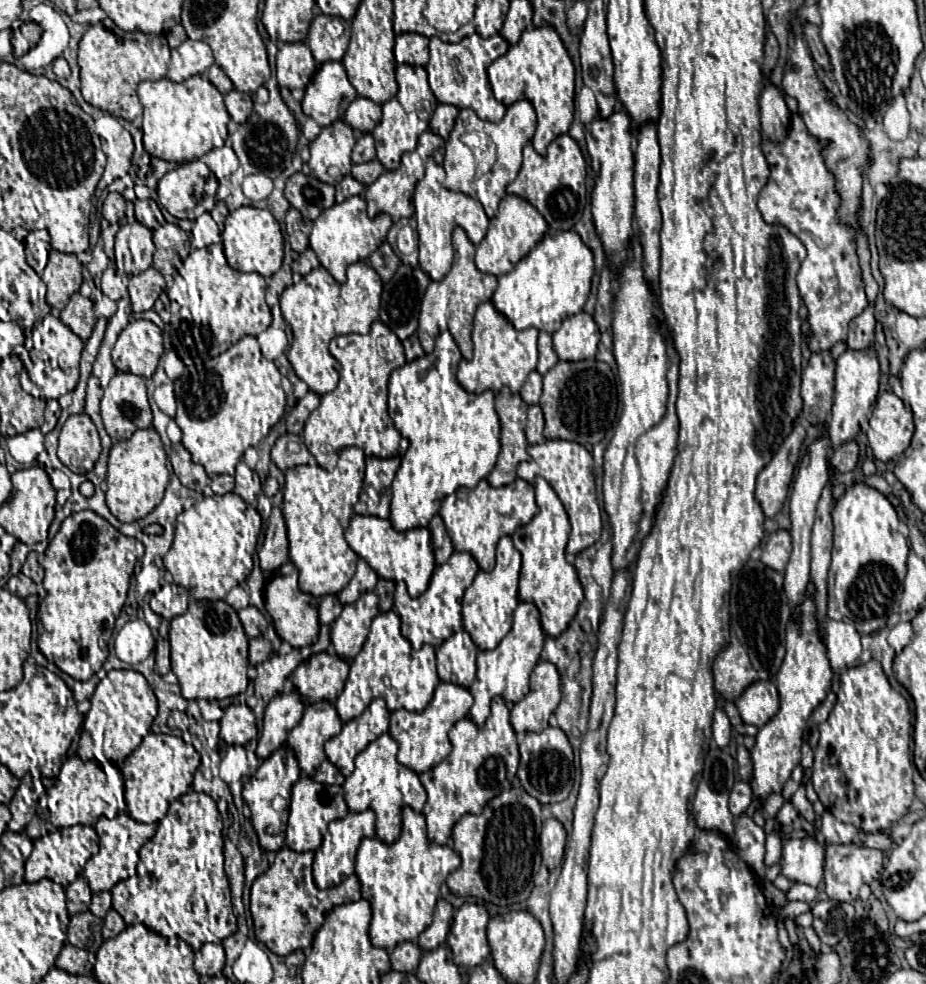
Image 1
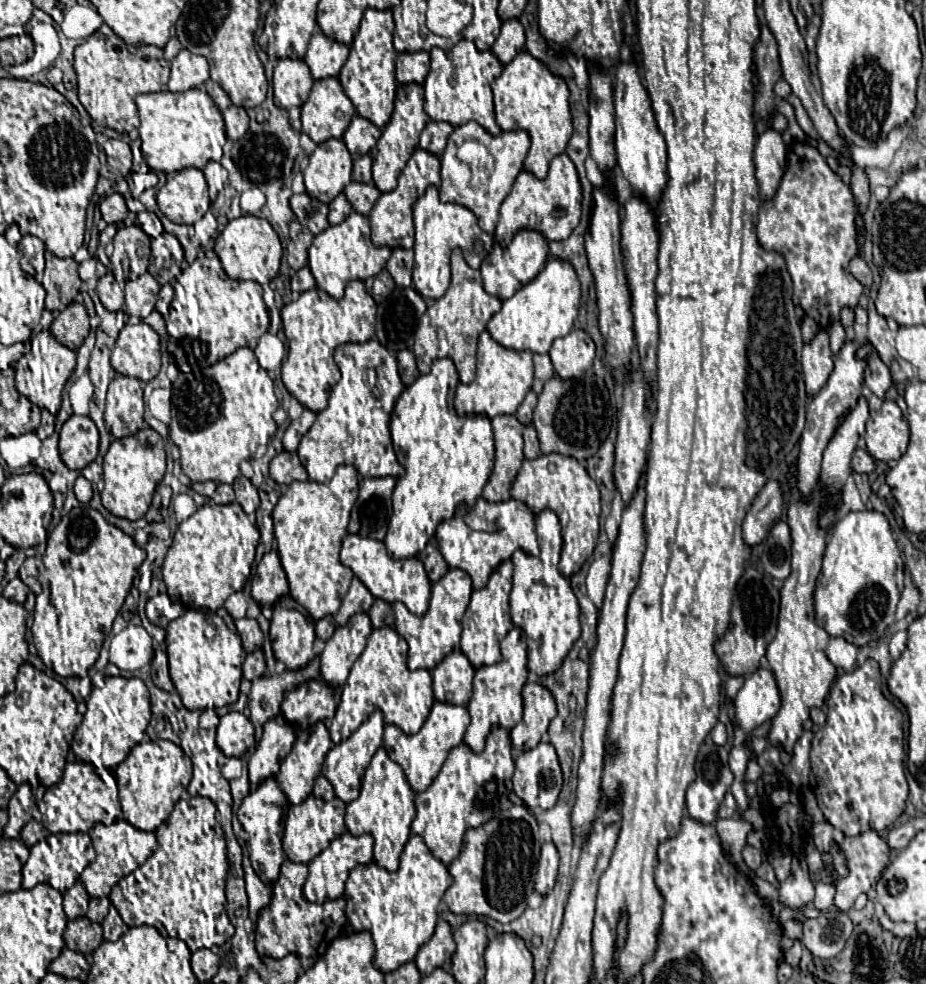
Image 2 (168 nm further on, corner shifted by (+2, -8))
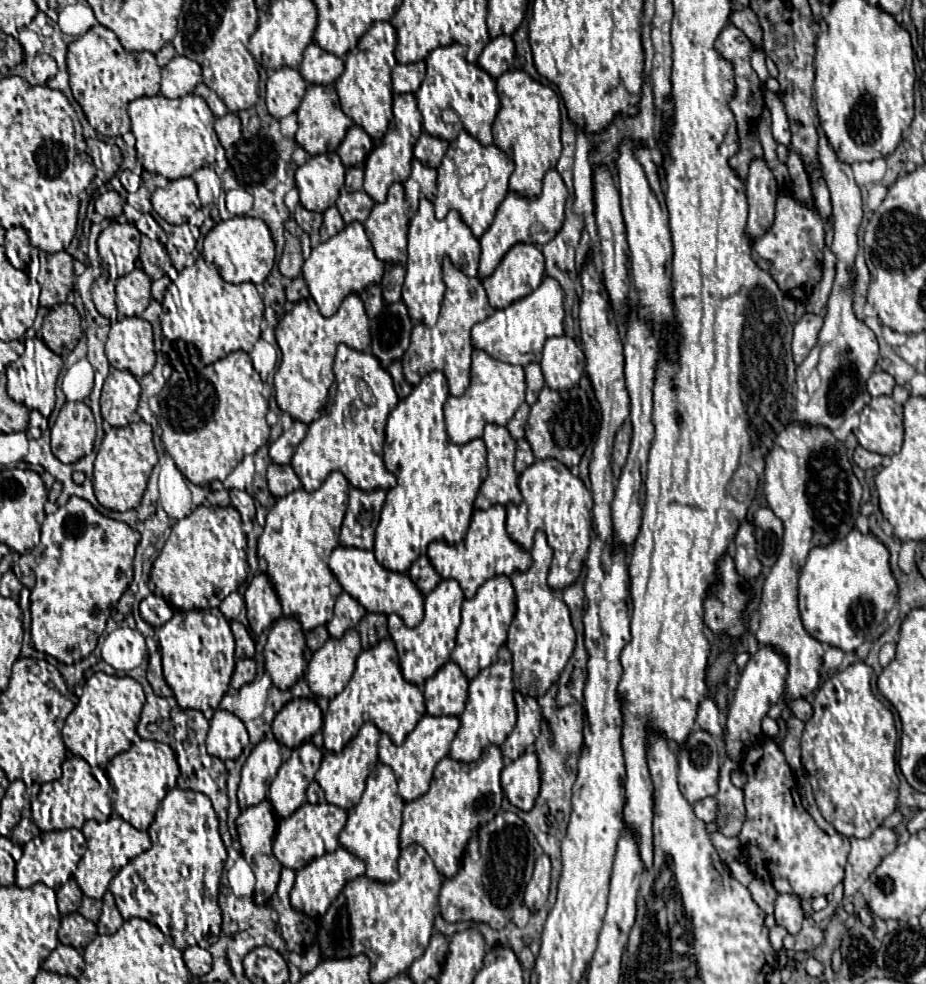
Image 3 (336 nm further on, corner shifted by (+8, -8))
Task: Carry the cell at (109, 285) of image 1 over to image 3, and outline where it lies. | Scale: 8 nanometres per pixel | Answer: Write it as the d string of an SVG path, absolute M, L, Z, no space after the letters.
M103 273L91 287L91 295L93 295L93 303L99 309L99 313L103 313L103 317L113 319L117 317L117 309L115 309L115 285L109 281L109 277Z

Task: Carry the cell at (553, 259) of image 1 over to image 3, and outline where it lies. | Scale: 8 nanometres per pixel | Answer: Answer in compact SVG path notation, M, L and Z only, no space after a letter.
M545 275L541 285L529 293L523 299L517 299L505 309L497 309L491 317L487 317L483 323L477 323L471 331L471 341L475 349L483 349L491 357L511 363L511 365L527 365L531 361L541 361L543 343L549 337L563 335L563 321L565 321L565 293L553 277Z

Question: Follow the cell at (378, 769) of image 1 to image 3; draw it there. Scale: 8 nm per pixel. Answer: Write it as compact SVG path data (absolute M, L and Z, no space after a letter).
M375 763L369 779L367 779L367 787L363 791L361 801L349 809L349 819L339 835L339 845L349 849L351 853L355 853L359 859L365 861L367 865L367 877L375 877L375 881L395 881L395 877L399 877L397 871L397 859L399 859L399 829L401 829L401 811L403 811L405 801L401 799L399 791L397 791L397 779L395 773L389 765L383 763Z

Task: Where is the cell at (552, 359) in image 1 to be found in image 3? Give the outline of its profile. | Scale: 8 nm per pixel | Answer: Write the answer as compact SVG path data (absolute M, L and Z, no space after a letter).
M529 363L525 367L525 381L527 381L527 403L533 405L537 401L537 395L541 391L541 387L545 385L545 379L543 379L539 363Z

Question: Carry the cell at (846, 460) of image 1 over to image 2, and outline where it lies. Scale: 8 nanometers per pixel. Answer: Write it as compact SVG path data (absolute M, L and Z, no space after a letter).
M857 449L857 451L853 453L851 467L853 467L853 471L857 471L857 473L871 473L871 471L875 471L875 459L873 459L867 451Z

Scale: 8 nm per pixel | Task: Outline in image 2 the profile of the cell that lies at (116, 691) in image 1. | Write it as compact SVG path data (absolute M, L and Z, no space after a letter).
M107 677L103 687L93 687L87 699L87 711L83 715L81 725L73 735L73 751L79 759L97 761L97 735L99 735L99 761L105 769L113 771L135 747L143 741L145 729L151 719L151 705L149 705L149 691L145 683L137 677Z

